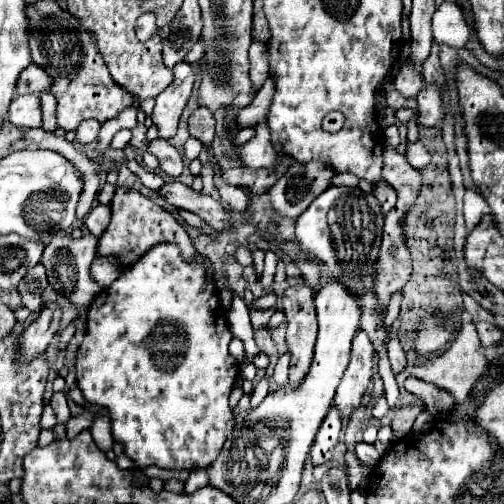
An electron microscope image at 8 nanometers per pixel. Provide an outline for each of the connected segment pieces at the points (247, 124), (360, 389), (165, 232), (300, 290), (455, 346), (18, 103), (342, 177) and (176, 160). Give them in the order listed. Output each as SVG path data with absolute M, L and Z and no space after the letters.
M266 80L264 86L260 88L260 92L254 96L252 104L248 104L246 108L240 110L240 114L238 114L240 128L254 128L268 116L268 108L270 108L270 102L272 102L272 92L274 92L274 86L272 86L270 80Z
M358 330L352 340L350 364L348 364L348 368L340 380L338 392L334 396L334 402L340 408L342 418L351 418L355 409L361 404L362 396L370 382L372 354L374 354L374 346L370 344L370 338L366 336L366 332Z
M116 188L110 210L112 210L112 220L98 240L98 256L102 256L102 258L114 256L114 260L118 260L120 270L126 270L126 266L130 268L132 264L136 264L152 246L162 244L162 242L172 242L180 248L182 260L200 262L206 268L208 282L216 284L212 262L194 248L186 230L174 220L174 216L168 210L164 210L162 206L158 206L154 200L150 200L150 198L146 198L140 192L130 190L130 188Z
M306 282L288 288L282 294L282 306L286 314L286 346L290 352L290 378L288 384L300 384L310 360L314 358L314 344L318 334L314 294Z
M464 322L462 328L458 330L458 336L456 340L452 342L452 346L442 354L438 356L438 360L434 358L432 364L424 364L424 366L410 367L406 369L406 374L397 374L396 381L399 387L402 387L404 381L409 376L416 376L424 382L432 382L444 390L448 390L454 398L456 398L456 404L462 404L466 402L468 394L472 392L472 386L474 386L474 378L478 378L480 372L484 372L486 368L486 356L478 350L480 348L480 340L478 340L478 334L476 334L476 326L474 322Z
M36 94L16 96L10 102L10 122L14 126L22 128L36 128L42 124L42 112L40 112L40 100Z
M339 173L336 174L332 179L332 185L337 186L348 186L351 188L358 187L360 179L350 173Z
M158 138L152 140L152 142L148 142L146 146L148 146L148 152L158 158L158 162L160 162L158 168L162 172L166 172L168 176L174 176L174 178L182 174L184 162L182 162L180 152L174 146L170 146L166 140L158 140Z

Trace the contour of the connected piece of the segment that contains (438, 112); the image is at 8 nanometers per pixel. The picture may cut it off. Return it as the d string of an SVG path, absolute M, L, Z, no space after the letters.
M426 86L418 94L418 108L420 108L420 124L436 126L436 122L444 116L444 108L440 102L440 92L434 86Z

